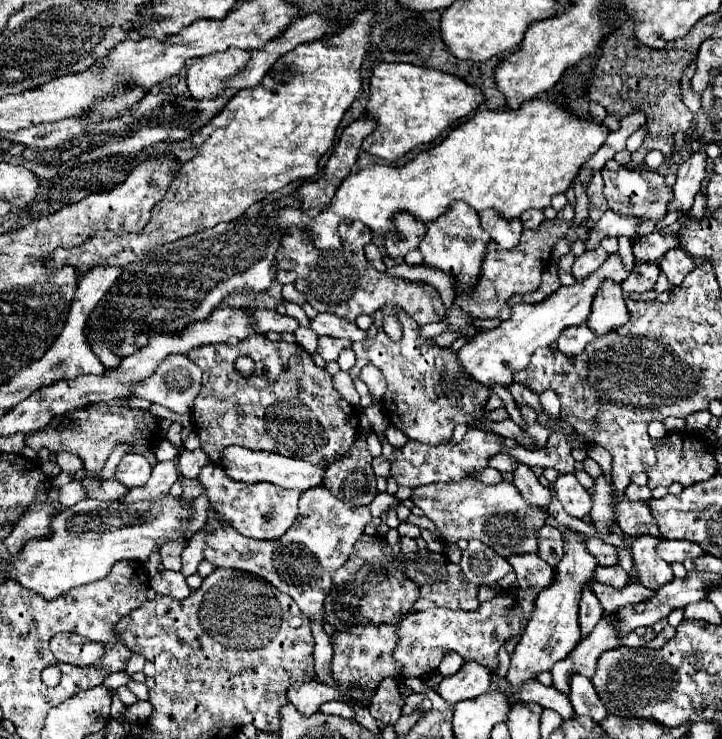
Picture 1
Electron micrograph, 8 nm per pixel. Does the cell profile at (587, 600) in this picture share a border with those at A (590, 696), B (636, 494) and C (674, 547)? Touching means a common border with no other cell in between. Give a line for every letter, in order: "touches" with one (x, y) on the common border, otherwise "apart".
A: apart
B: apart
C: apart

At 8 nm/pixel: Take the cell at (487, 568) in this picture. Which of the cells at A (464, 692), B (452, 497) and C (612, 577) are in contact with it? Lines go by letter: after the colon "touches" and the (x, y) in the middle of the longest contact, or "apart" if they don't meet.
A: apart
B: touches (489, 546)
C: apart

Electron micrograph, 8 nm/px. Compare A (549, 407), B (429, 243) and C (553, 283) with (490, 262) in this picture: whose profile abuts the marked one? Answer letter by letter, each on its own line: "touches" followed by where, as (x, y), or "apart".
A: apart
B: touches (480, 268)
C: touches (532, 291)

